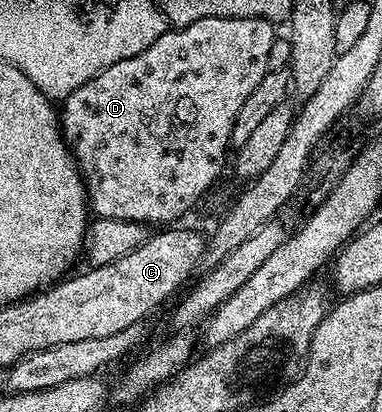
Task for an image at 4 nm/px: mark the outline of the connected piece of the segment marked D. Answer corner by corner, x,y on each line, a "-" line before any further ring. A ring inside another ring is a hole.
208,16
191,22
185,28
174,28
173,31
155,38
147,50
139,50
131,58
123,58
123,62
115,62
115,66
107,66
95,78
91,78
79,90
66,96
59,108
61,131
66,144
71,146
71,151
81,170
81,179
85,181
85,190
89,194
89,207
94,217
119,218
127,222
139,222
146,226
169,226
180,218
184,212
189,212
201,200
201,195
212,186
221,172
221,167
226,167
227,157
231,152
229,139
231,130
235,126
235,118
239,118
239,109
243,102
247,102
247,94
259,86
265,73
269,71
267,53
271,50
271,42
275,39
274,25
268,20
260,18
219,18

